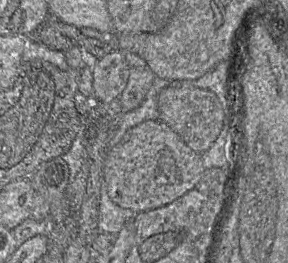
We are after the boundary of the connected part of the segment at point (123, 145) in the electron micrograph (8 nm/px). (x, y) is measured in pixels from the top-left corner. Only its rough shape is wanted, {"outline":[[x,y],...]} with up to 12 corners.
{"outline":[[160,120],[108,149],[110,199],[135,214],[202,177],[201,154]]}

